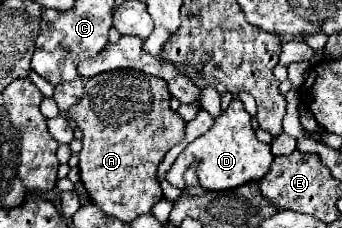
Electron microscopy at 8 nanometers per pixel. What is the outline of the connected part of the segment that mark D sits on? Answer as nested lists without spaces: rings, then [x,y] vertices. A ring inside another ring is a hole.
[[[238,98],[232,100],[232,104],[228,106],[226,112],[222,112],[212,128],[198,136],[194,142],[190,142],[180,156],[176,158],[176,162],[172,164],[172,168],[166,172],[166,180],[176,186],[176,188],[184,188],[184,172],[192,166],[192,162],[196,158],[200,158],[198,164],[198,178],[200,178],[200,186],[204,190],[232,190],[238,188],[242,184],[250,184],[250,182],[260,182],[266,174],[268,168],[274,160],[270,144],[264,144],[256,138],[254,128],[250,124],[250,114],[244,110],[242,102]]]

